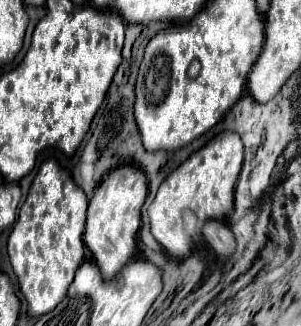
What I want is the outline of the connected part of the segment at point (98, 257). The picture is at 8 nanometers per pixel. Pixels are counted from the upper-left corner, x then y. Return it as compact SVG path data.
M122 165L120 169L112 169L112 173L108 173L104 181L96 187L96 193L92 193L88 205L84 243L92 255L92 261L98 265L104 281L114 279L136 251L140 209L144 205L146 195L148 195L148 185L144 171L136 165Z

